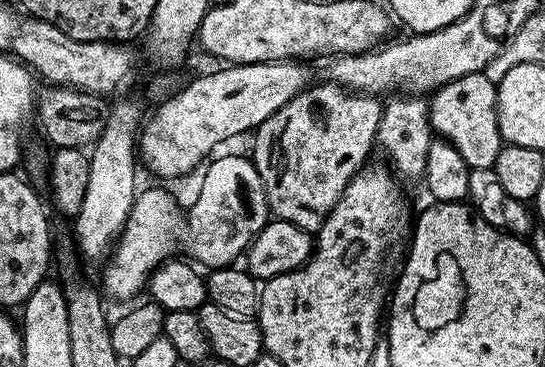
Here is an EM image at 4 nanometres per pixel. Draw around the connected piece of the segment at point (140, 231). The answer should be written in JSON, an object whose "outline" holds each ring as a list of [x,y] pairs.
{"outline":[[[247,156],[244,157],[220,157],[207,162],[203,170],[204,182],[200,185],[200,194],[196,197],[196,202],[188,209],[188,214],[176,206],[176,201],[164,189],[148,189],[137,196],[136,202],[132,204],[130,215],[126,219],[124,229],[120,232],[120,237],[107,258],[108,266],[104,269],[104,289],[112,297],[117,297],[120,301],[131,302],[139,289],[143,290],[148,284],[148,278],[152,272],[164,261],[169,260],[181,249],[197,266],[205,267],[209,270],[223,269],[231,266],[236,256],[243,254],[251,245],[252,240],[262,232],[265,225],[270,220],[268,212],[268,200],[266,191],[262,187],[262,179],[258,175],[256,165]]]}

